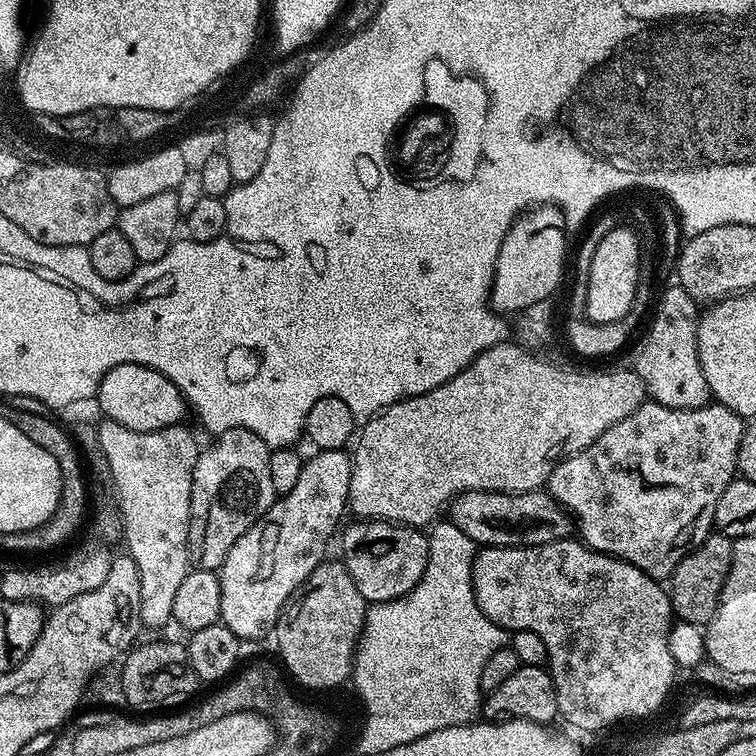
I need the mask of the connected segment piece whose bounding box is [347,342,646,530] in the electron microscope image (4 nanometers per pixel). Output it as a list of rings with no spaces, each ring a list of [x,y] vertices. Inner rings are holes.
[[[515,342],[496,344],[490,350],[486,350],[476,358],[473,364],[465,372],[460,372],[450,382],[430,390],[426,394],[411,396],[405,400],[399,400],[389,408],[383,408],[376,416],[363,421],[358,435],[354,440],[354,449],[351,453],[352,473],[350,474],[350,490],[348,491],[349,513],[361,520],[388,520],[392,524],[407,524],[410,528],[427,529],[433,522],[439,521],[440,516],[445,515],[446,509],[451,505],[457,496],[464,492],[535,492],[543,489],[548,483],[550,474],[557,464],[562,463],[566,458],[586,450],[610,426],[622,422],[640,405],[645,403],[646,393],[644,384],[638,378],[638,374],[631,367],[616,368],[613,372],[579,372],[576,368],[563,368],[560,364],[547,364],[539,360],[539,355],[533,354],[519,346]]]

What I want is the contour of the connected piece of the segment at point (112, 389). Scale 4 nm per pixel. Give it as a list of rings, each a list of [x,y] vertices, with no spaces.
[[[137,364],[114,366],[114,370],[110,370],[102,378],[94,400],[95,403],[100,403],[101,410],[105,412],[103,415],[107,419],[126,426],[126,430],[134,430],[135,432],[153,432],[159,428],[169,428],[171,424],[181,423],[185,419],[183,416],[189,415],[190,412],[183,394],[178,390],[178,386],[174,386],[174,382],[170,382],[168,378],[158,374],[158,370]]]

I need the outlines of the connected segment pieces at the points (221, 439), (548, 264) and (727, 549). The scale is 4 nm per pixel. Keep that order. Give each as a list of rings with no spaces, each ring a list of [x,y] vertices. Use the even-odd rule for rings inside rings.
[[[231,428],[219,433],[208,449],[201,451],[192,468],[192,523],[188,525],[189,545],[204,544],[202,567],[216,572],[230,554],[230,546],[246,534],[270,510],[277,494],[270,479],[270,449],[258,434]]]
[[[555,206],[529,208],[513,222],[506,238],[502,238],[492,279],[490,304],[497,313],[517,314],[552,296],[551,292],[564,276],[564,259],[568,256],[568,236],[564,228],[564,213]]]
[[[709,534],[678,562],[678,566],[672,571],[670,577],[670,599],[677,621],[704,626],[711,620],[716,613],[716,607],[732,565],[733,543],[734,541],[728,536]]]

